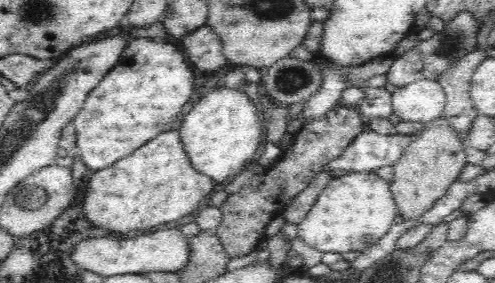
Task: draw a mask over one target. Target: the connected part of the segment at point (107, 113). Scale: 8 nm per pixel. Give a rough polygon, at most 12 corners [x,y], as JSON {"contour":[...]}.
{"contour":[[132,38],[73,121],[107,168],[167,130],[193,94],[173,44]]}

